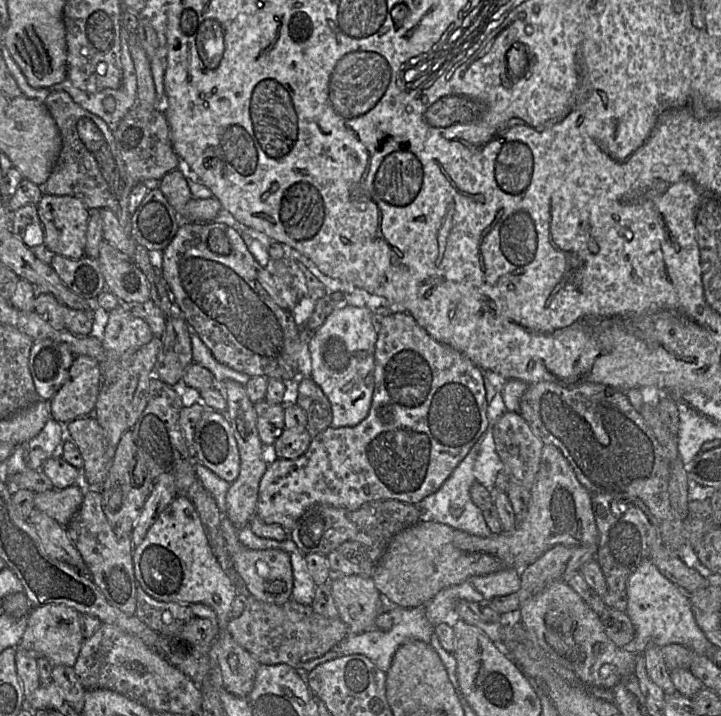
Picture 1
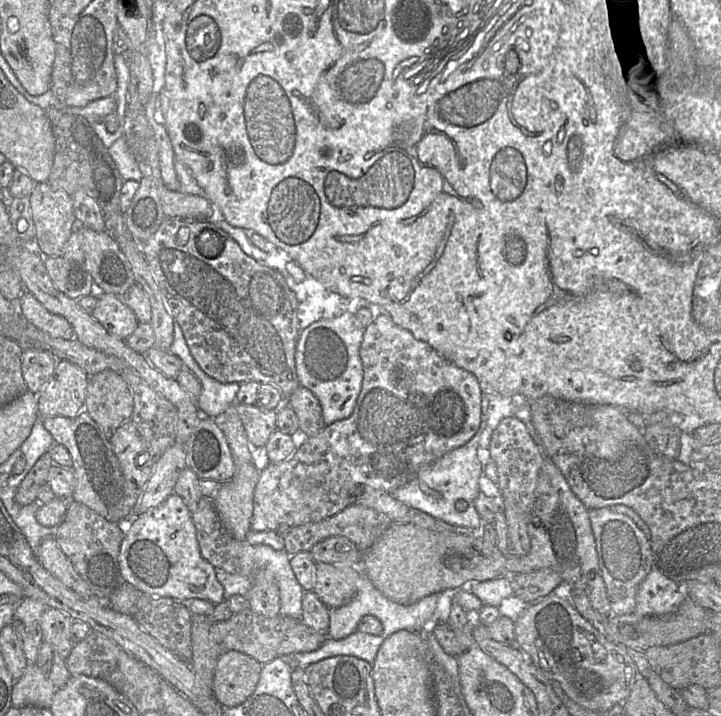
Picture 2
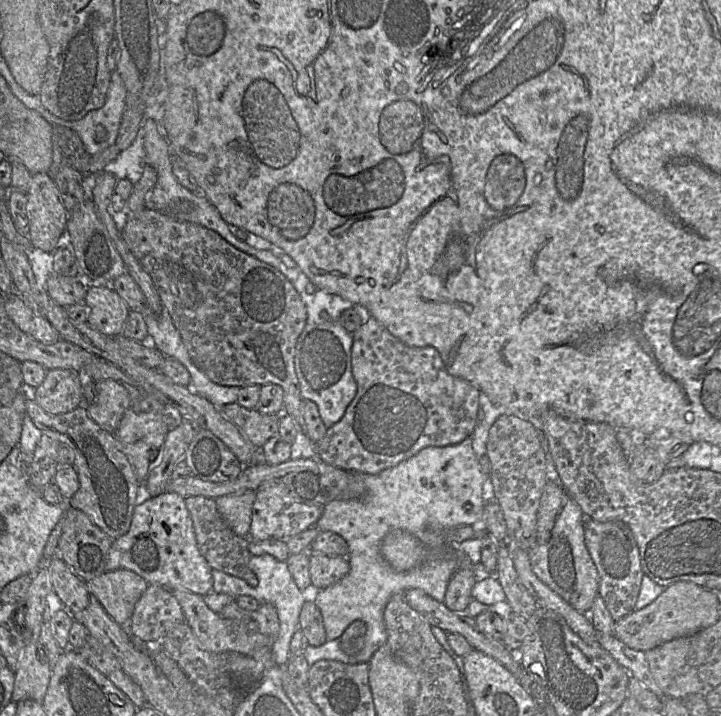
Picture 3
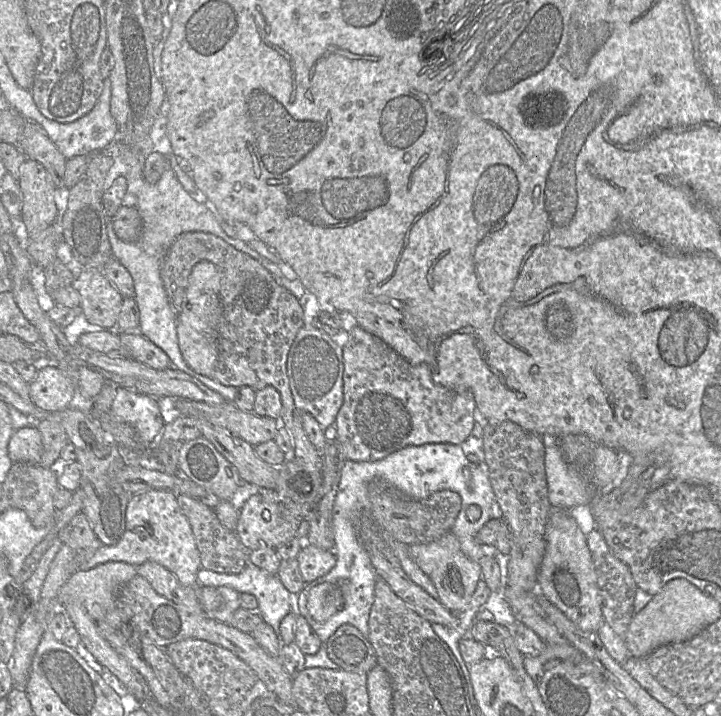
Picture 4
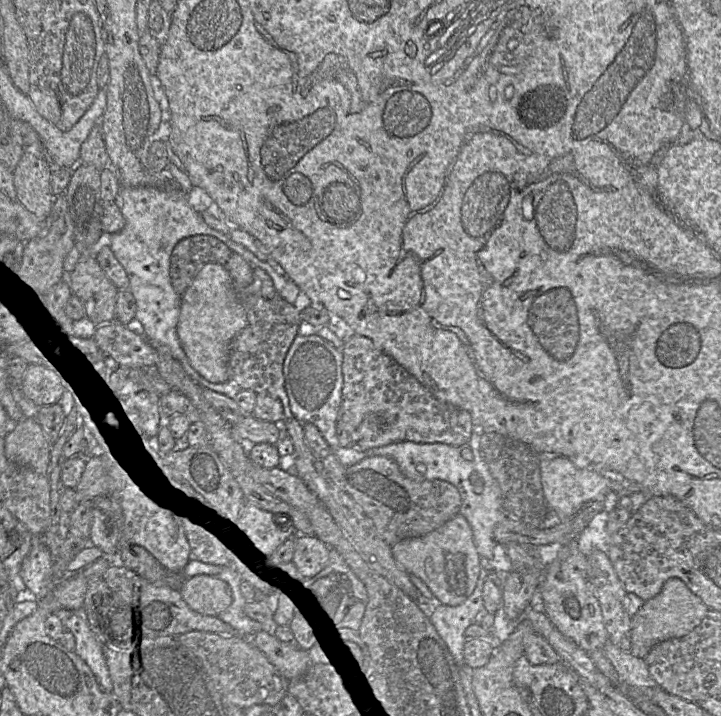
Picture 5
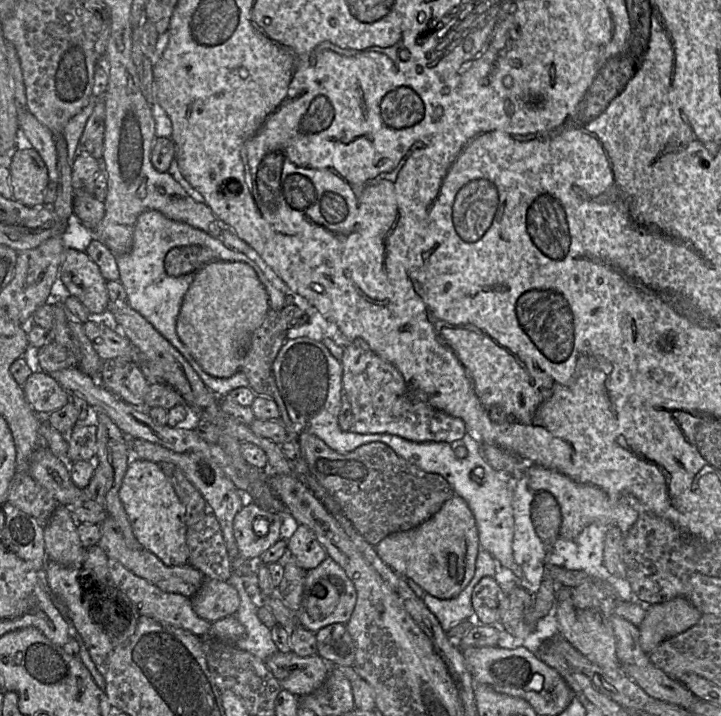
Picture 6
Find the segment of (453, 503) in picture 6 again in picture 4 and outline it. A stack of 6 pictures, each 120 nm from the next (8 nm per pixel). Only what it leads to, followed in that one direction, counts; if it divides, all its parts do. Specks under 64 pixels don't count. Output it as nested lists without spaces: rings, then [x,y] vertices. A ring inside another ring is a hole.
[[[452,532],[429,543],[412,544],[409,551],[417,565],[432,580],[443,606],[457,613],[468,604],[482,578],[481,566],[463,553],[459,540]]]

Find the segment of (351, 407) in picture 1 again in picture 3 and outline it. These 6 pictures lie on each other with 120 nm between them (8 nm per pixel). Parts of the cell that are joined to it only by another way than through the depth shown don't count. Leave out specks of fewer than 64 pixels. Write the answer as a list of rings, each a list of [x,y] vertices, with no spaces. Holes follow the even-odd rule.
[[[338,321],[320,324],[306,323],[296,343],[294,367],[300,395],[302,399],[310,400],[317,405],[326,428],[331,427],[343,417],[357,393],[357,383],[351,368],[352,344],[353,335]]]

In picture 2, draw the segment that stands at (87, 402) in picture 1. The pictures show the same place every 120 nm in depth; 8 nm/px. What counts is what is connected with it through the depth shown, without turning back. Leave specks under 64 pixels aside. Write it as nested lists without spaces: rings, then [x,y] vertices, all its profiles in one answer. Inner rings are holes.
[[[58,360],[55,370],[37,395],[39,417],[75,417],[84,410],[89,376],[67,360]]]

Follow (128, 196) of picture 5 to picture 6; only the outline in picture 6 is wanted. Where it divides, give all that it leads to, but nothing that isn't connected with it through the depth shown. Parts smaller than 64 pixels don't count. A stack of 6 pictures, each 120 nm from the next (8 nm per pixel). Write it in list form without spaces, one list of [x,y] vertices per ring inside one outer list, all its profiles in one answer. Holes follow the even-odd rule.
[[[146,210],[138,216],[134,227],[131,250],[124,254],[115,255],[119,270],[119,282],[122,284],[127,294],[127,303],[180,352],[205,386],[214,395],[224,397],[231,390],[249,386],[245,374],[240,370],[229,378],[217,378],[207,374],[192,357],[176,333],[177,316],[181,308],[183,297],[194,279],[194,273],[178,277],[169,276],[164,268],[164,259],[170,249],[189,245],[198,245],[210,249],[213,252],[212,261],[240,261],[252,267],[268,294],[269,305],[271,305],[275,311],[283,309],[286,295],[276,289],[271,282],[267,280],[254,261],[244,253],[227,247],[224,243],[223,233],[219,235],[218,239],[214,238],[187,223],[169,219],[156,210]]]

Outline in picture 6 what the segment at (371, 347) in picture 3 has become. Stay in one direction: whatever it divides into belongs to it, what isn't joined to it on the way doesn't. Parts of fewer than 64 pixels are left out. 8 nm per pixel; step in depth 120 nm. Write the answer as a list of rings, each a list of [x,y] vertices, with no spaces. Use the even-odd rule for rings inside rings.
[[[356,338],[343,347],[341,359],[342,386],[353,413],[350,431],[358,434],[387,433],[413,442],[448,442],[462,439],[467,427],[460,418],[407,396],[402,375],[377,355],[365,340]]]

